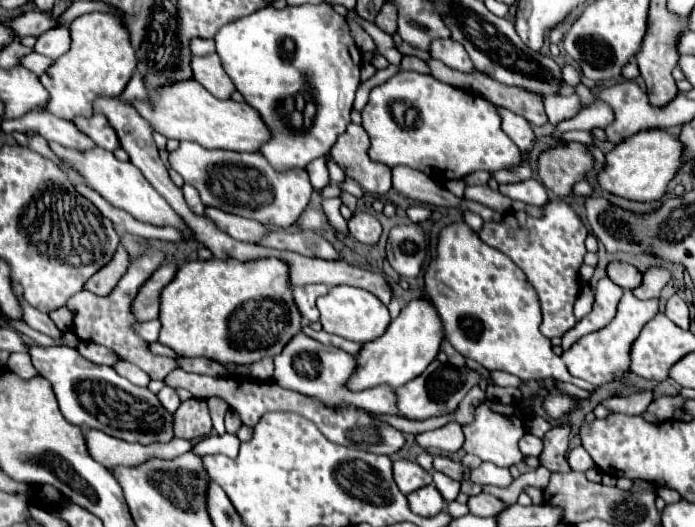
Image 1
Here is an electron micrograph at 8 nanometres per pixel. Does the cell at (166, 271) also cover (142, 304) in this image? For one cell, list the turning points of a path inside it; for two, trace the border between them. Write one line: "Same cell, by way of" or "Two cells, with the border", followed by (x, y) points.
Same cell, by way of (153, 287)

